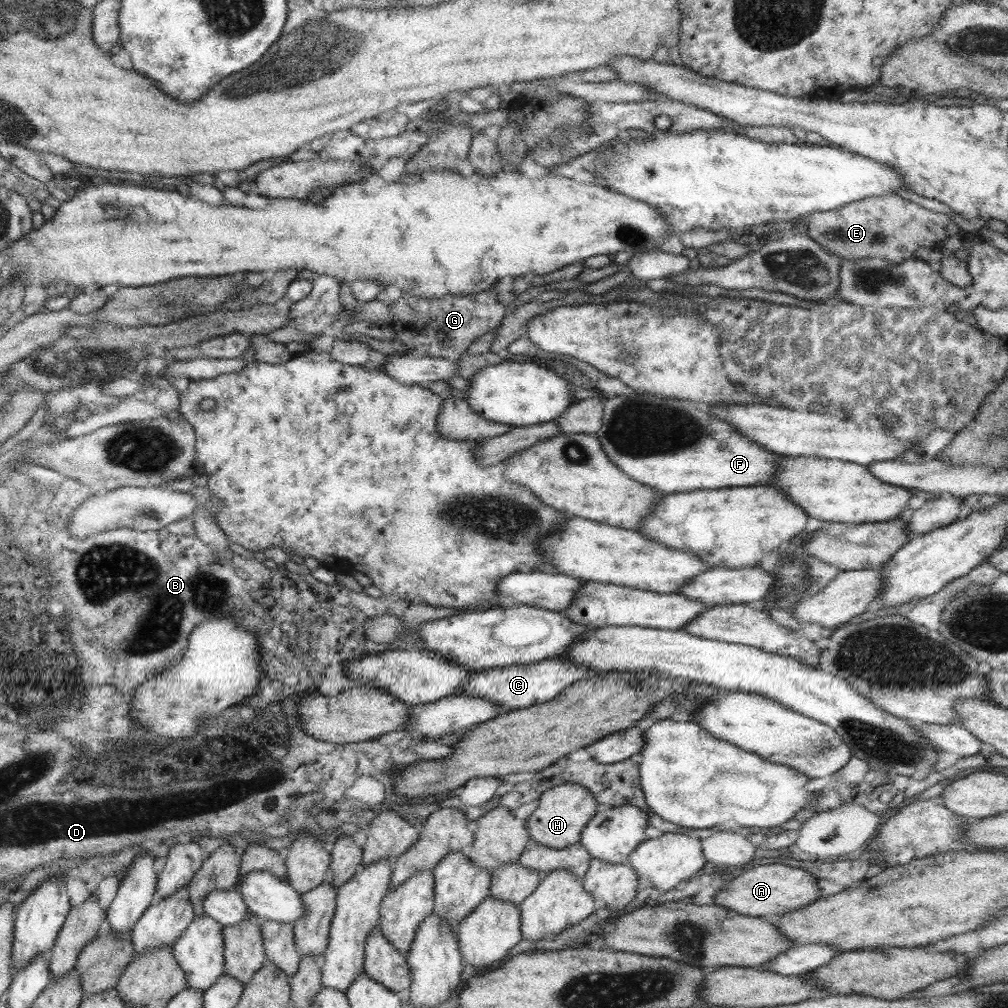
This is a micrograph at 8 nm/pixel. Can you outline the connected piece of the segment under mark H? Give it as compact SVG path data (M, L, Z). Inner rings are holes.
M562 783L544 790L537 800L537 809L527 818L525 825L532 841L553 849L569 847L581 839L581 834L595 815L597 800L582 785Z

